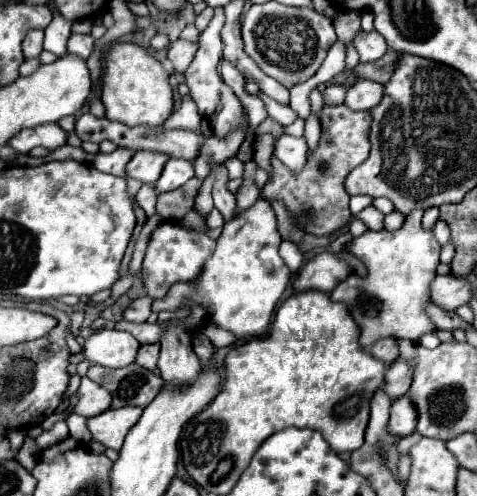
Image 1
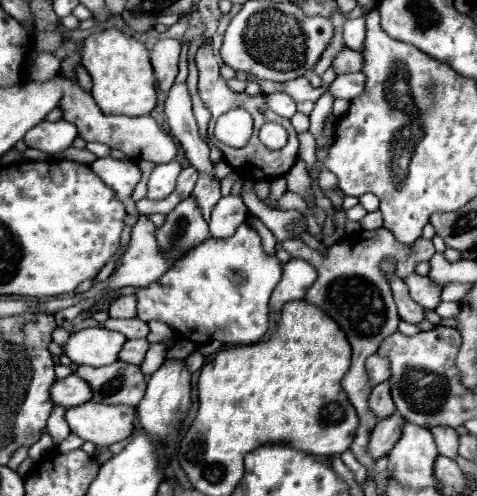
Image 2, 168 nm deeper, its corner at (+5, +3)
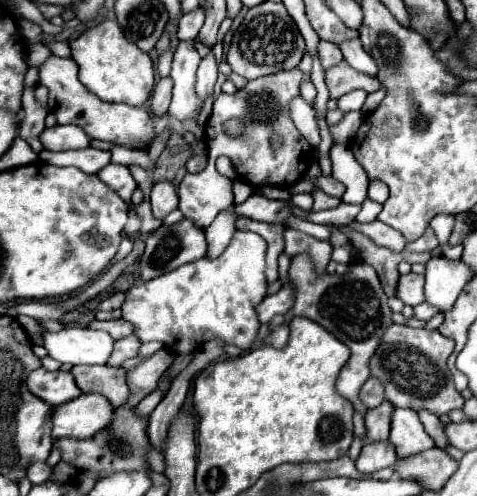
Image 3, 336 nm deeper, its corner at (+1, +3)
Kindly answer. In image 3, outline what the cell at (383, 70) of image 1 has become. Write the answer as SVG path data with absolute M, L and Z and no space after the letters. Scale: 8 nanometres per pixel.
M320 41L318 43L318 53L320 53L320 61L322 65L328 69L328 67L334 67L336 63L342 63L344 57L338 49L336 43L330 43L330 41Z

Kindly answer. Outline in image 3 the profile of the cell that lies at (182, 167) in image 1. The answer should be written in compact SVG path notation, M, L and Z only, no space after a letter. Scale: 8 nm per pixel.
M158 181L150 191L150 205L152 205L154 217L158 217L158 219L164 219L170 211L174 211L178 207L174 183L172 181Z

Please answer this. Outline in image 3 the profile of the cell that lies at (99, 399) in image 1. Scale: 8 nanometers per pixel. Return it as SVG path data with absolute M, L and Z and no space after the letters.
M36 369L32 371L32 375L28 377L28 389L52 403L52 405L60 405L60 403L66 403L70 399L76 399L76 395L82 395L80 387L76 387L74 379L72 379L72 373L66 373L66 371L46 371L46 369Z

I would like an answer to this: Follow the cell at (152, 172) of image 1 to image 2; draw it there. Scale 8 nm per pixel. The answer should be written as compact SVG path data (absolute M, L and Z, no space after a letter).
M104 157L96 159L90 167L116 193L116 197L124 203L126 211L134 213L136 205L132 201L132 191L140 181L138 165L132 161L118 161L112 157Z

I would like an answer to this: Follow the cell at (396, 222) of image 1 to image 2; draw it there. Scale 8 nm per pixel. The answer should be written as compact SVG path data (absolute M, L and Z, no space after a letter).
M380 211L368 213L368 215L360 221L360 227L362 227L362 229L378 229L378 227L382 227L382 213L380 213Z

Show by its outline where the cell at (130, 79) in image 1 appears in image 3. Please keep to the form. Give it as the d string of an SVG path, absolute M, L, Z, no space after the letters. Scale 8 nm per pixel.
M102 21L88 29L70 43L70 49L72 59L80 67L80 81L102 101L132 103L134 107L140 107L150 99L154 87L154 63L148 53L140 51L124 37L116 21Z

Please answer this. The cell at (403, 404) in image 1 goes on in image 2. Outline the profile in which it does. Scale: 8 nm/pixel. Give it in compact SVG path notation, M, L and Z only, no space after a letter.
M398 415L376 423L368 443L368 455L372 459L380 459L388 455L388 451L396 445L396 439L400 439L400 423L406 423L406 419L400 419Z

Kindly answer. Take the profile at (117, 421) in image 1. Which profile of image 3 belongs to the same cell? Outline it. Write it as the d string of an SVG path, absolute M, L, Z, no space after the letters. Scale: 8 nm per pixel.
M84 393L54 409L52 435L54 439L90 439L96 435L96 431L102 431L102 427L112 423L112 415L114 407L108 403L108 399L96 393Z

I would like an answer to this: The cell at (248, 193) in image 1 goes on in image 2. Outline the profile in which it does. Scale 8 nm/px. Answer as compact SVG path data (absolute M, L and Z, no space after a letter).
M228 195L218 201L210 217L210 233L214 239L228 239L248 217L248 207L240 197Z

